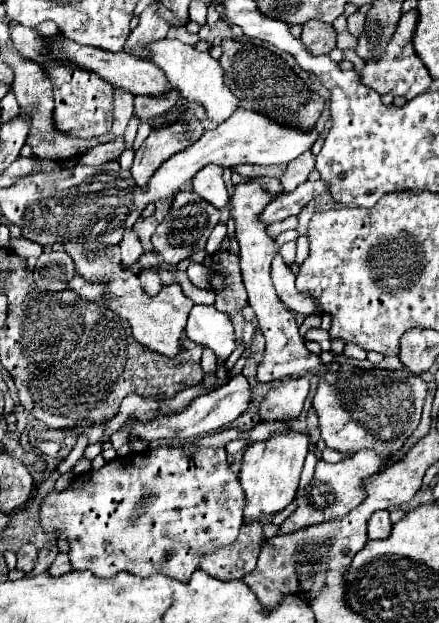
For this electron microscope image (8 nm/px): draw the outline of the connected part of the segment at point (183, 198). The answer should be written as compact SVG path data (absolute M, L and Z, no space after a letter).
M181 190L173 196L167 216L163 218L163 222L155 228L155 234L151 236L153 250L157 254L161 254L165 264L171 264L171 266L179 264L181 260L191 258L195 252L205 248L207 238L209 238L211 230L217 226L217 222L219 222L217 208L213 208L207 200L197 196L193 190Z

